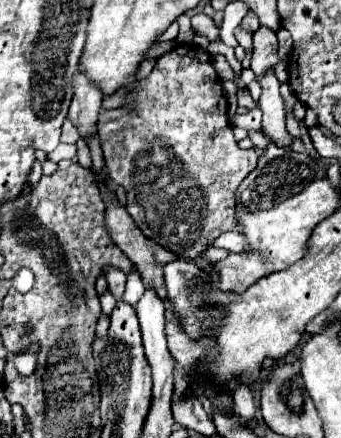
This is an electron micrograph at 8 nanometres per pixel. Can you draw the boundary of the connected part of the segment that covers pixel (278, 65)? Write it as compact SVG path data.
M260 27L254 33L254 55L252 55L252 71L256 77L262 77L268 71L274 71L278 79L288 79L286 61L278 57L278 41L276 33L268 27Z

